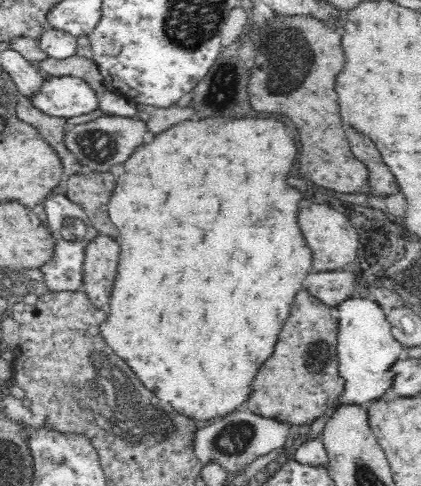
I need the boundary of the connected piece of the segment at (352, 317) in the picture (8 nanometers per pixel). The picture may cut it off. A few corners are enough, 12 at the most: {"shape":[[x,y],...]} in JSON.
{"shape":[[358,295],[336,308],[335,358],[342,392],[311,433],[319,438],[342,407],[392,387],[405,348],[375,302]]}

